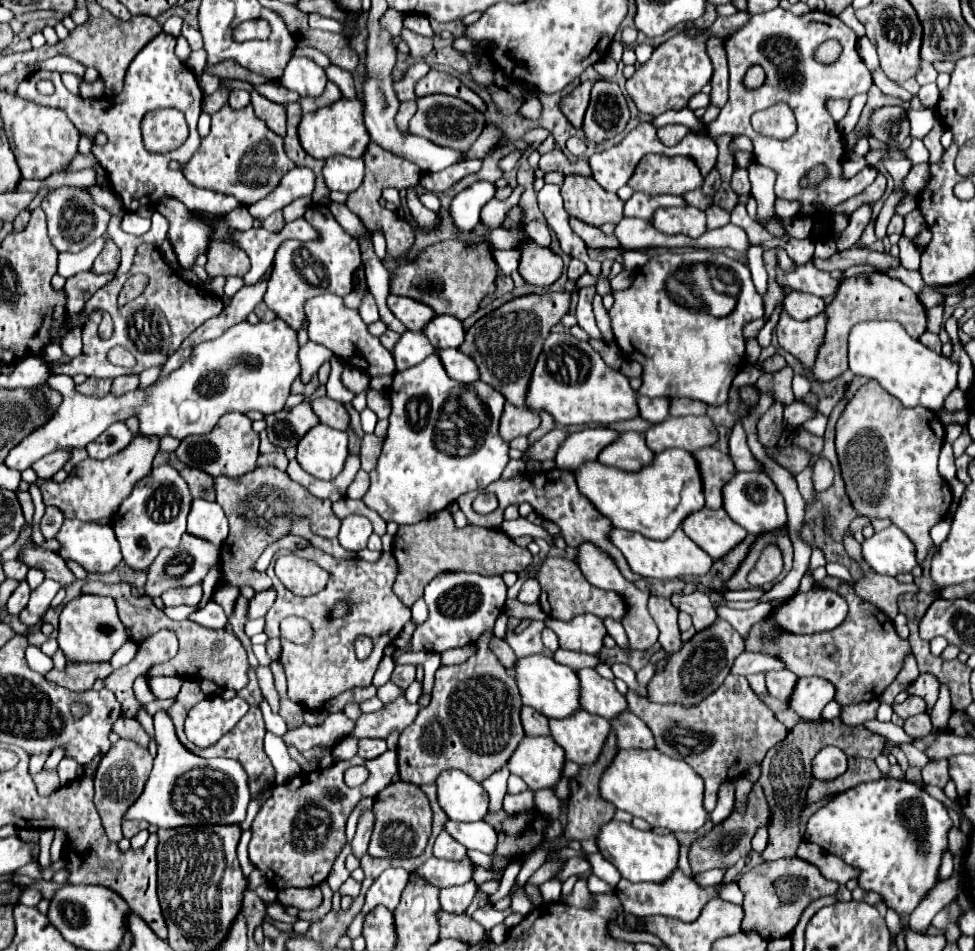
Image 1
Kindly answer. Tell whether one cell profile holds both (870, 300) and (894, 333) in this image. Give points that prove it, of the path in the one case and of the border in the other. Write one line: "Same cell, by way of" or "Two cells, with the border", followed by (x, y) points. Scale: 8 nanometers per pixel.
Two cells, with the border (849, 370), (848, 336), (850, 330), (857, 323), (872, 320), (896, 320), (896, 322), (902, 324), (906, 332), (913, 339), (919, 340)

